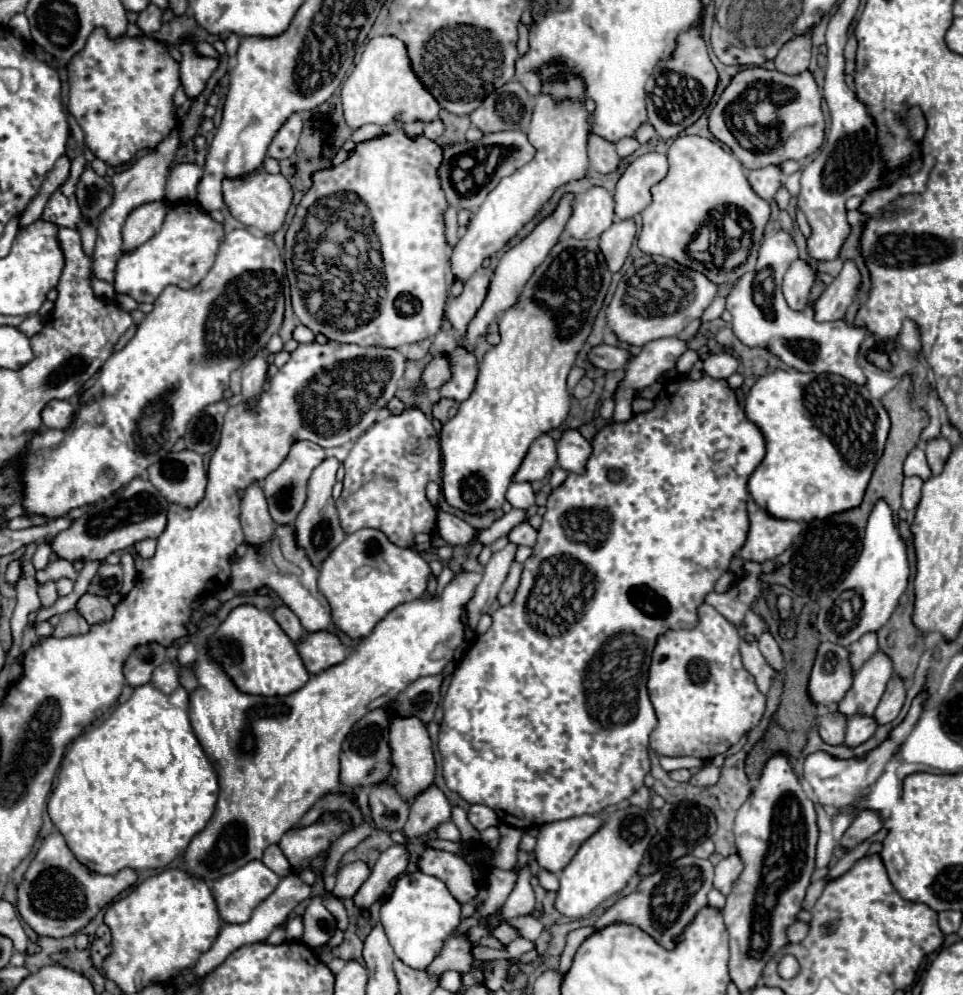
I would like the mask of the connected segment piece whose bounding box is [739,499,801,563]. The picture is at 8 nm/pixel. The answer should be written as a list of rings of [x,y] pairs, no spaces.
[[[753,499],[747,501],[747,513],[749,513],[749,533],[745,545],[739,549],[739,555],[745,561],[755,563],[773,561],[801,533],[799,521],[777,519],[763,511]]]

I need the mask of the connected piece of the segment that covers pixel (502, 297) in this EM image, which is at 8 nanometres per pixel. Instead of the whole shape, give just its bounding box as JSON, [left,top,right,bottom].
[463,195,573,351]

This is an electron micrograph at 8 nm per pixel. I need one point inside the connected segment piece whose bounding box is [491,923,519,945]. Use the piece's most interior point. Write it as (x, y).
(506, 933)

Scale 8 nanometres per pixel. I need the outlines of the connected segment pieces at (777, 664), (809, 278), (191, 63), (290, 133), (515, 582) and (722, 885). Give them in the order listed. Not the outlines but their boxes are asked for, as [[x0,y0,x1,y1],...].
[[759,629,783,671],[783,259,815,309],[181,43,217,99],[267,113,303,161],[499,561,522,605],[713,853,743,895]]

